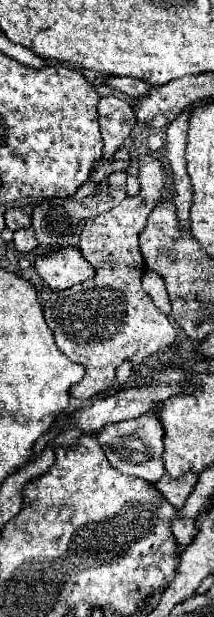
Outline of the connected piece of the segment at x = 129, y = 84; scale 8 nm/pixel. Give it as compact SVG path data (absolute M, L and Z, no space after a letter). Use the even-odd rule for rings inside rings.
M108 75L106 77L106 85L110 85L112 89L118 89L130 97L142 97L146 95L146 91L150 87L146 87L146 83L142 83L140 79L130 79L130 77L116 77L116 75Z

